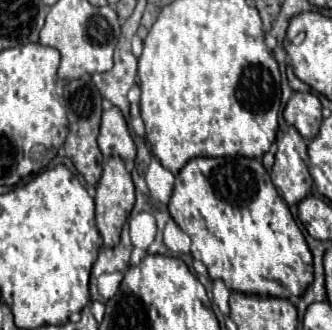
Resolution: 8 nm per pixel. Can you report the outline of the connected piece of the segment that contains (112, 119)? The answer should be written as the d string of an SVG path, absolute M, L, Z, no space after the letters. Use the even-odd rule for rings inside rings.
M116 106L102 112L98 146L104 154L104 158L114 156L114 154L120 156L122 160L134 160L136 158L136 146L134 146L134 140L130 136L128 124Z

